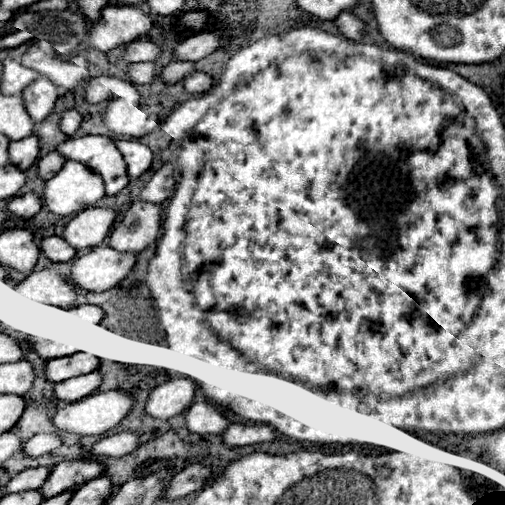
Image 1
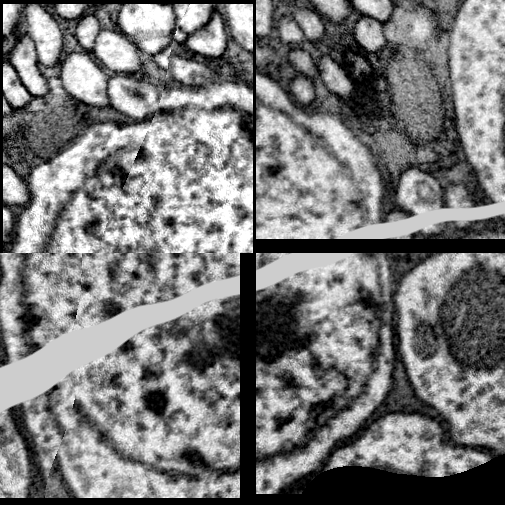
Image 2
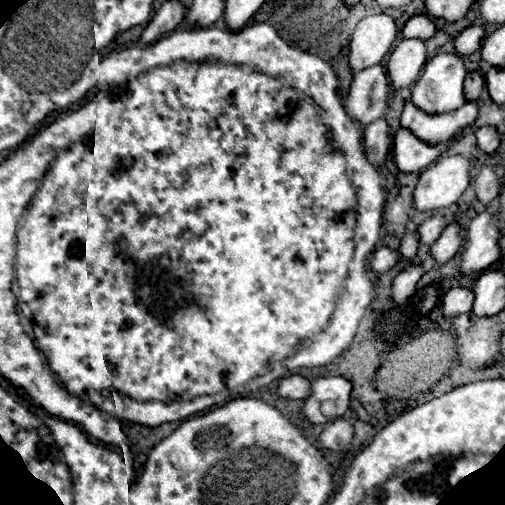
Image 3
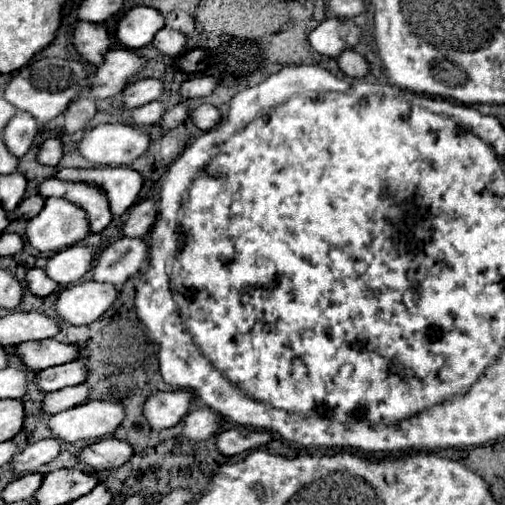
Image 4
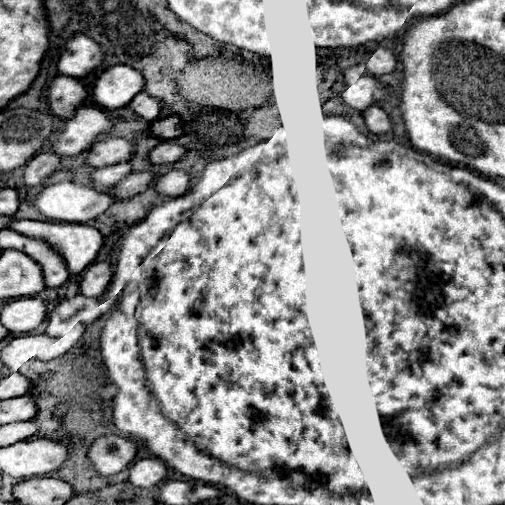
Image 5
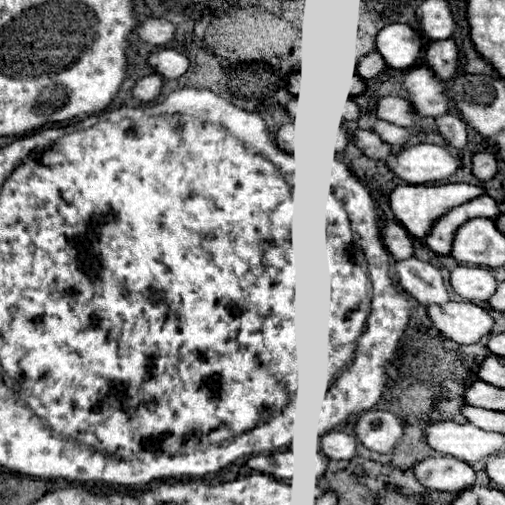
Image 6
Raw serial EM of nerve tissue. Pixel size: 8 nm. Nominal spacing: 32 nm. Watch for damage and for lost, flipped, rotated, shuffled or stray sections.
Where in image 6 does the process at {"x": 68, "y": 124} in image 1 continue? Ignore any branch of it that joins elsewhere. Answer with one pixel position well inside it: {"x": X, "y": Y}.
{"x": 483, "y": 165}

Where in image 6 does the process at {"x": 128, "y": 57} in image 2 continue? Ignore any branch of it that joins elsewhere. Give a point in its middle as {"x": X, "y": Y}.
{"x": 473, "y": 283}

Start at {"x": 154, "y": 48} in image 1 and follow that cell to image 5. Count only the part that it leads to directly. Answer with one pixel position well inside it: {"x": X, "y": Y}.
{"x": 111, "y": 151}

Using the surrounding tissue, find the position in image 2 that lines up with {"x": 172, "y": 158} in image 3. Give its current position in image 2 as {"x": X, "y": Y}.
{"x": 123, "y": 262}

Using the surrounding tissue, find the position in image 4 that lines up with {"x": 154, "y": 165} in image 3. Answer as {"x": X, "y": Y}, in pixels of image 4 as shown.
{"x": 338, "y": 328}

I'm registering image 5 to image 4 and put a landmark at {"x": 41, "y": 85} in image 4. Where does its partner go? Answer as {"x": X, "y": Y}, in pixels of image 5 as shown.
{"x": 11, "y": 134}

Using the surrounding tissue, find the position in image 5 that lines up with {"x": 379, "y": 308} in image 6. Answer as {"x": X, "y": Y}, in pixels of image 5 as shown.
{"x": 126, "y": 332}

